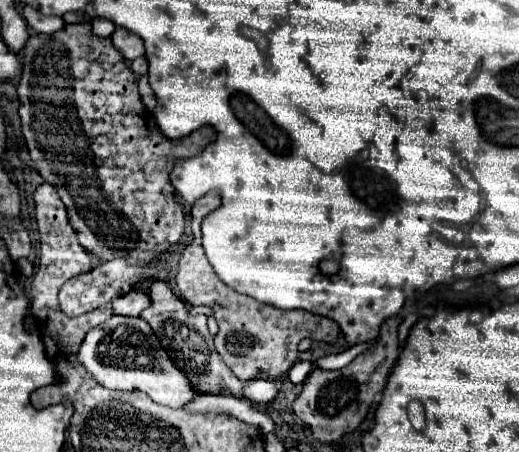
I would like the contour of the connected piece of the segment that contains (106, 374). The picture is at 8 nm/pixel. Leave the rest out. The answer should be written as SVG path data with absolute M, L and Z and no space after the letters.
M113 316L109 322L89 330L81 344L79 360L97 378L101 386L109 390L139 390L161 406L183 408L197 396L209 394L197 390L185 378L185 374L165 352L161 338L157 338L157 334L153 334L153 328L141 318Z

